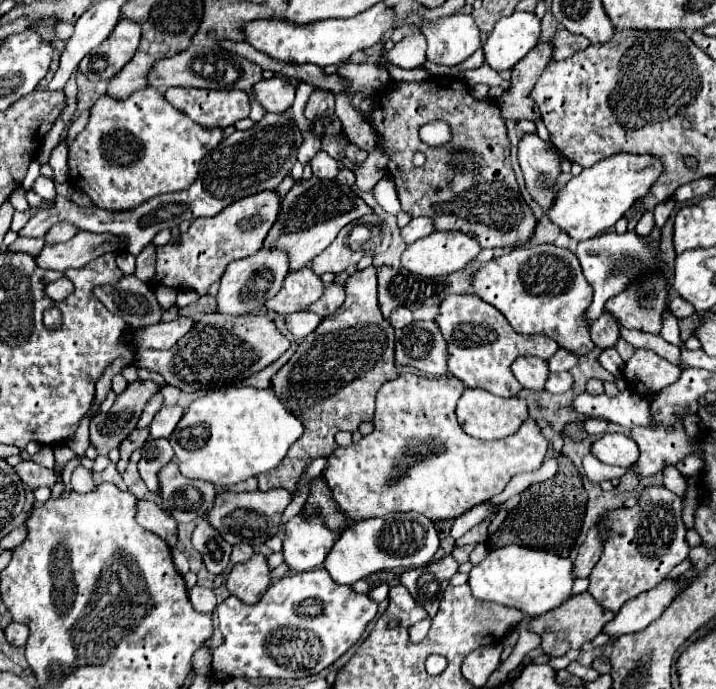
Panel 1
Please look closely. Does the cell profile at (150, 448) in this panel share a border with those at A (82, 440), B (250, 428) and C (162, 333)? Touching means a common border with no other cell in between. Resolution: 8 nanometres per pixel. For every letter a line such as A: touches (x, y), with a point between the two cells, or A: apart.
A: apart
B: touches (172, 448)
C: apart

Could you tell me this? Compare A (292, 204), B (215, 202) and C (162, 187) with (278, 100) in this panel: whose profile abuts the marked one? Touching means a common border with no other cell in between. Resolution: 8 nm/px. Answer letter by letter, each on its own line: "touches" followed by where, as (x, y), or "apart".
A: apart
B: touches (277, 112)
C: apart

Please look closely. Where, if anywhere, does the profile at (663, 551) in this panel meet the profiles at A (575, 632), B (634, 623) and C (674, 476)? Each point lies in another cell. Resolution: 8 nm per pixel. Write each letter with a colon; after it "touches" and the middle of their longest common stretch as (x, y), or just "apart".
A: touches (600, 604)
B: touches (638, 594)
C: touches (673, 491)

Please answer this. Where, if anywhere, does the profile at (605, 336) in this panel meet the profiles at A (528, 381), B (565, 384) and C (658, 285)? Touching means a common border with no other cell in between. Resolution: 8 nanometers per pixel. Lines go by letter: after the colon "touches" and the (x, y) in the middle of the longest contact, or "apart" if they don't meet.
A: apart
B: apart
C: touches (613, 317)

